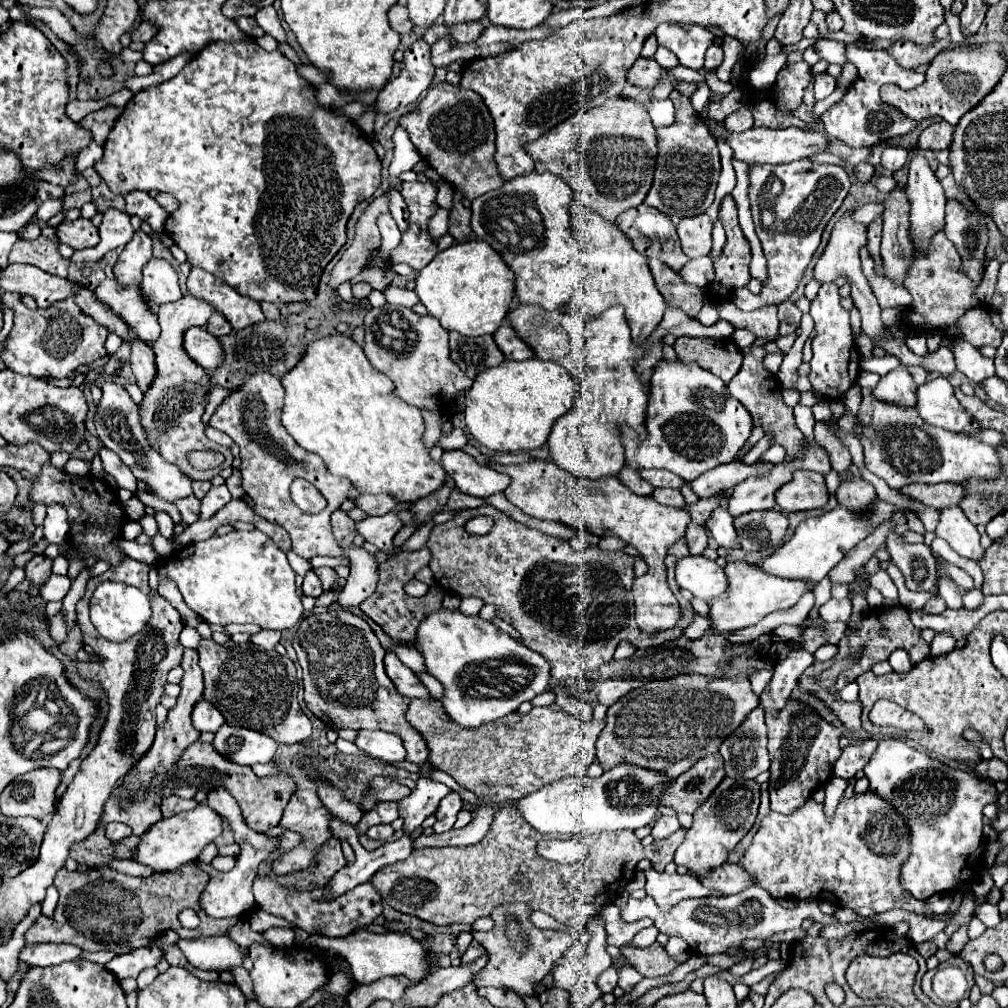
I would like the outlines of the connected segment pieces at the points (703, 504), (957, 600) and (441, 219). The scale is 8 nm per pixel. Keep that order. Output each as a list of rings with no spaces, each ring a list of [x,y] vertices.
[[[719,495],[711,497],[711,499],[699,499],[695,505],[687,505],[685,509],[691,513],[691,521],[697,525],[705,525],[707,519],[711,517],[713,509],[719,507]]]
[[[943,579],[941,585],[939,585],[939,595],[941,595],[941,599],[945,599],[949,609],[961,609],[963,607],[963,599],[961,597],[965,595],[965,591],[959,585],[955,585],[953,581]]]
[[[437,209],[435,217],[429,221],[429,235],[431,235],[435,241],[437,241],[441,235],[445,235],[447,219],[449,219],[449,211],[445,211],[445,209]]]

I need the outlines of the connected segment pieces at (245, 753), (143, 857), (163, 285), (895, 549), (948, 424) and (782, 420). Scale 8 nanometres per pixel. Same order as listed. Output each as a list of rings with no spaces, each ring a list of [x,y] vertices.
[[[223,725],[213,739],[213,747],[217,753],[227,757],[237,765],[255,765],[255,763],[269,763],[277,751],[277,743],[251,729],[229,727]]]
[[[201,803],[199,807],[173,815],[169,819],[161,819],[155,825],[151,825],[143,835],[141,835],[141,843],[139,843],[139,863],[149,865],[151,869],[155,869],[155,873],[165,873],[165,871],[173,871],[189,861],[195,861],[201,851],[215,841],[215,837],[221,835],[221,815],[217,815],[213,809],[209,809],[209,805]]]
[[[151,259],[143,269],[141,291],[153,305],[179,301],[183,297],[175,269],[165,259]]]
[[[891,531],[885,541],[891,561],[901,569],[911,591],[933,591],[937,581],[937,565],[931,549],[925,543],[909,545],[901,535]]]
[[[945,377],[927,381],[917,389],[917,411],[927,423],[963,433],[979,433],[983,427],[957,401],[951,383]]]
[[[751,345],[751,351],[745,355],[745,361],[743,361],[741,369],[737,371],[737,377],[733,377],[729,381],[727,389],[735,399],[739,399],[745,405],[745,409],[751,413],[755,425],[763,425],[765,431],[773,431],[775,443],[783,445],[787,449],[787,457],[793,459],[793,457],[803,455],[803,433],[795,425],[793,407],[785,405],[785,401],[781,397],[781,385],[779,385],[777,377],[773,377],[773,373],[767,371],[763,365],[765,355],[767,355],[765,347]]]

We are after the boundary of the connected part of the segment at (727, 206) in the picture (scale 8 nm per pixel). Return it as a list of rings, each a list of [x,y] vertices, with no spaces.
[[[731,195],[723,197],[719,215],[723,219],[723,227],[727,233],[727,243],[723,245],[721,257],[713,263],[715,277],[727,277],[727,281],[745,281],[745,285],[751,281],[749,275],[749,261],[751,261],[751,249],[749,241],[745,239],[739,221],[737,221],[737,207]]]

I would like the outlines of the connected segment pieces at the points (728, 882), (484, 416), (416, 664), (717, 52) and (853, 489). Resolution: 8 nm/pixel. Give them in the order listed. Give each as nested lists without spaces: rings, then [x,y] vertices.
[[[725,863],[713,871],[709,871],[709,875],[699,877],[703,881],[703,885],[713,887],[723,891],[725,895],[733,895],[733,893],[741,893],[745,891],[753,881],[753,877],[749,877],[749,873],[745,873],[745,869],[741,869],[737,864]]]
[[[531,357],[527,361],[503,361],[497,367],[489,367],[481,371],[471,389],[467,391],[467,407],[465,407],[465,423],[469,433],[479,441],[481,447],[497,453],[517,453],[531,451],[541,447],[551,431],[551,425],[565,415],[575,401],[575,385],[571,375],[553,361],[543,361]]]
[[[395,643],[395,645],[391,647],[391,651],[395,651],[395,653],[399,655],[399,659],[401,659],[405,665],[409,665],[417,675],[427,673],[425,663],[423,663],[423,659],[421,659],[421,653],[419,653],[417,649],[407,647],[407,645],[401,645],[401,643]]]
[[[713,43],[705,55],[705,69],[715,69],[721,63],[723,63],[723,49],[719,43]]]
[[[847,479],[845,483],[841,483],[841,487],[837,489],[837,501],[853,511],[861,511],[865,507],[869,507],[875,499],[875,489],[871,483],[867,483],[865,479]]]

